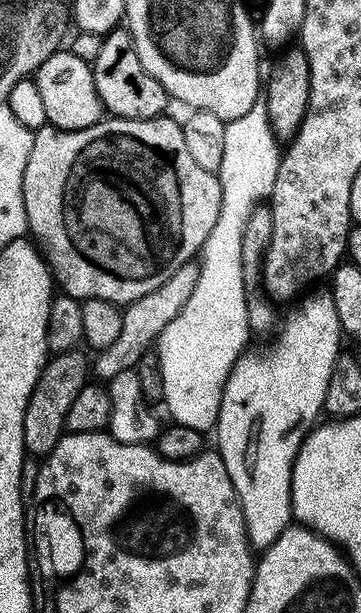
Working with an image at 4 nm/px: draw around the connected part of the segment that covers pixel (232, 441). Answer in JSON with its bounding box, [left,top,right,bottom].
[214,291,342,550]

